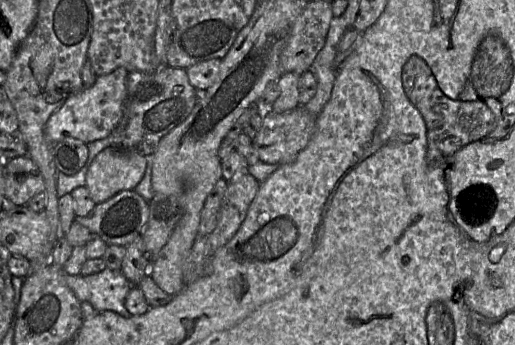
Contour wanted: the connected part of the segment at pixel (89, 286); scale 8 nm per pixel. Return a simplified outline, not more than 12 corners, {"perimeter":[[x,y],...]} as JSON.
{"perimeter":[[106,268],[88,276],[66,274],[80,302],[97,312],[130,316],[132,284]]}

